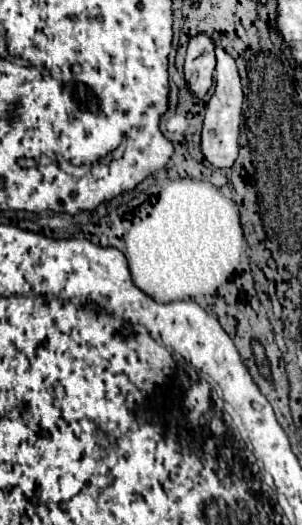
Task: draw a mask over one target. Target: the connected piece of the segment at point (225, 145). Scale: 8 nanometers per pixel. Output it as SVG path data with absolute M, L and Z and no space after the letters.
M217 46L215 50L217 54L217 70L215 70L215 92L207 104L207 112L205 112L205 124L203 124L203 136L201 136L201 150L205 154L205 158L219 166L219 168L231 168L237 152L239 152L239 136L242 124L242 104L243 90L239 84L239 74L237 74L237 64L231 58L231 54L227 54L223 48Z

